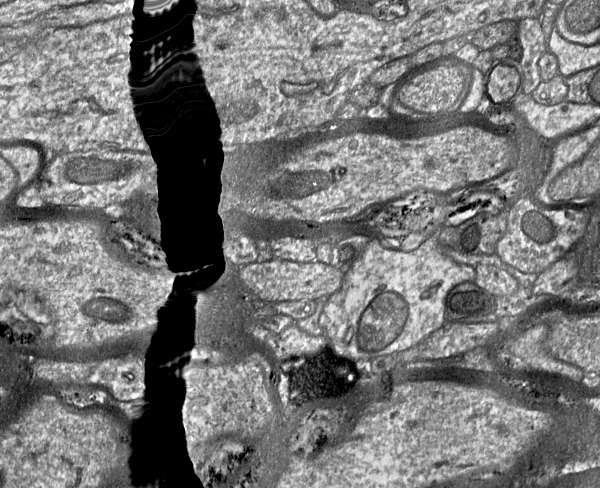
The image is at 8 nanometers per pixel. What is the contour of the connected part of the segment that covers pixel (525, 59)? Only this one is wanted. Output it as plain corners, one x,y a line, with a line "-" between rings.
540,18
519,20
517,36
522,47
522,58
520,59
520,66
524,75
522,92
531,95
542,81
538,61
548,51

